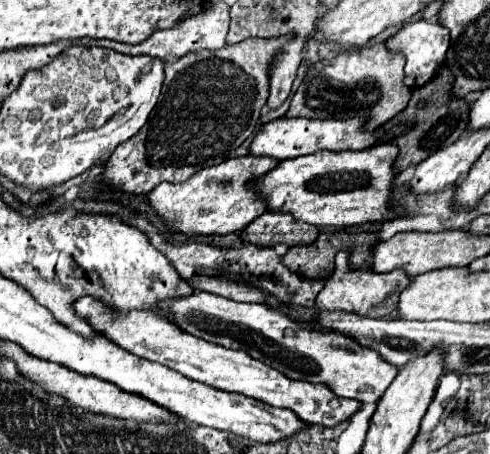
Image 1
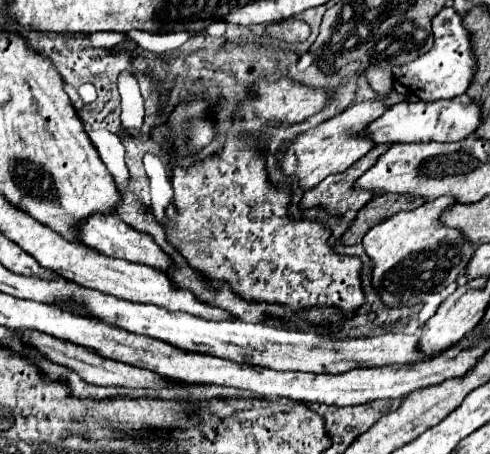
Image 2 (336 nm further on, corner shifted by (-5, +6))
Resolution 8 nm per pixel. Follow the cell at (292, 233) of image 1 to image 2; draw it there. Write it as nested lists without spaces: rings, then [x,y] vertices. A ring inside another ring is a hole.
[[[388,144],[374,146],[364,158],[354,162],[346,172],[332,174],[326,180],[322,180],[318,186],[314,186],[302,196],[300,208],[304,210],[304,208],[322,206],[328,214],[334,216],[342,216],[350,210],[358,212],[372,198],[372,194],[366,194],[362,190],[352,190],[352,182],[358,178],[358,174],[364,174],[364,170],[374,166],[376,158],[384,154],[384,150],[388,150]]]

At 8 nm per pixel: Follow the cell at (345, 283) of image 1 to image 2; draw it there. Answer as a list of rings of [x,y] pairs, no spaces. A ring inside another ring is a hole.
[[[442,196],[412,212],[400,212],[386,222],[380,222],[364,236],[362,246],[372,260],[372,286],[386,308],[416,306],[424,302],[426,296],[434,294],[434,290],[440,292],[448,284],[456,282],[464,272],[466,262],[474,254],[474,246],[464,240],[458,230],[438,224],[442,210],[452,204],[452,198]]]

